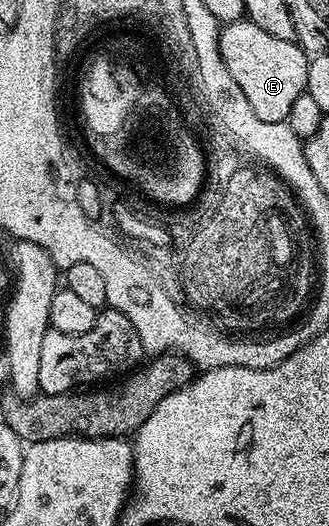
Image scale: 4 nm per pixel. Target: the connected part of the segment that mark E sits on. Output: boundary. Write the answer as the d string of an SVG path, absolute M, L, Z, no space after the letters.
M248 20L230 22L220 27L219 52L235 84L243 88L243 96L247 96L247 104L251 104L255 116L259 116L259 120L284 123L291 112L291 104L295 104L295 100L305 93L310 55L297 42L270 36Z

